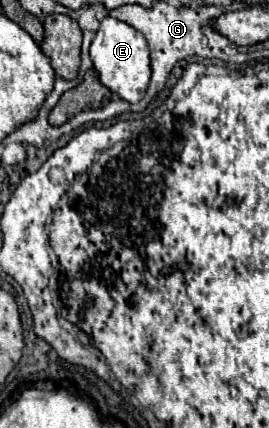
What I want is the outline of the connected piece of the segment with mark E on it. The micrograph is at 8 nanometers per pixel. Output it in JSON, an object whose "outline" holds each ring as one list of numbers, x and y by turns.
{"outline":[[106,16,100,22,100,30,96,32,96,38,90,46,90,58,94,62,94,68,100,72,100,82,106,88,132,104,144,98,150,84,150,50,142,32,134,30,122,20]]}

